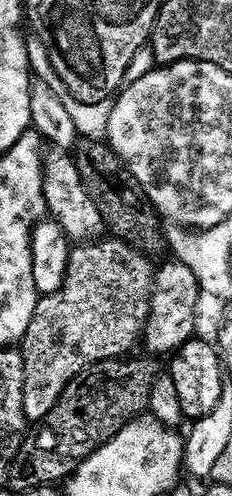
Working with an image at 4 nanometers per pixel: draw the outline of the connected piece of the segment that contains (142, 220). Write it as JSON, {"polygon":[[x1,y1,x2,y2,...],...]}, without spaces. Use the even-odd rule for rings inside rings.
{"polygon":[[79,138,72,147,72,154,76,161,76,169,80,169,80,177,84,181,84,185,88,189,88,197,92,197,92,201,96,201,96,209,100,209,100,217,104,224,105,230,109,232,115,239,122,239,126,243,130,243,137,251,142,251,146,256,157,257,167,250,165,233,163,231,163,220,157,211,150,204,149,199,143,197,133,186,122,187,122,183,118,179,113,179,110,175,127,174,126,166,122,163,122,158,110,148,110,144,98,139]]}

